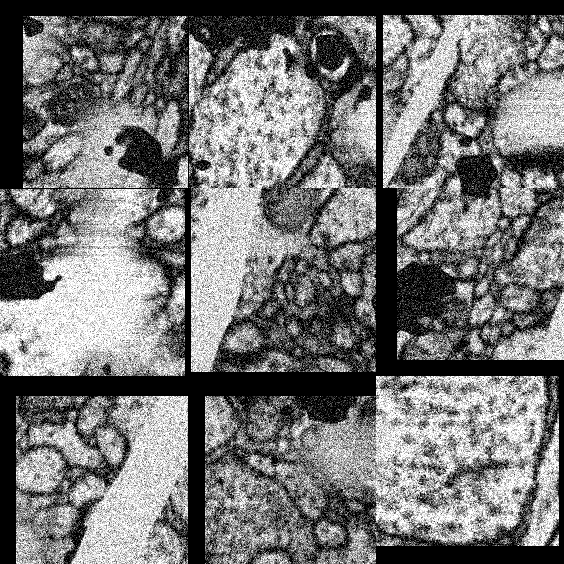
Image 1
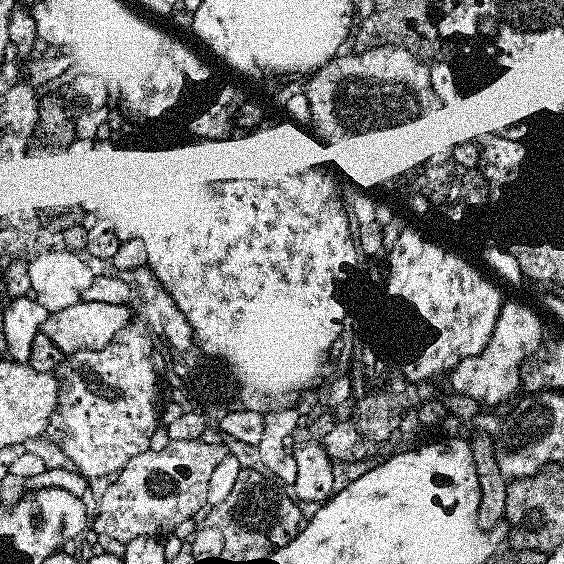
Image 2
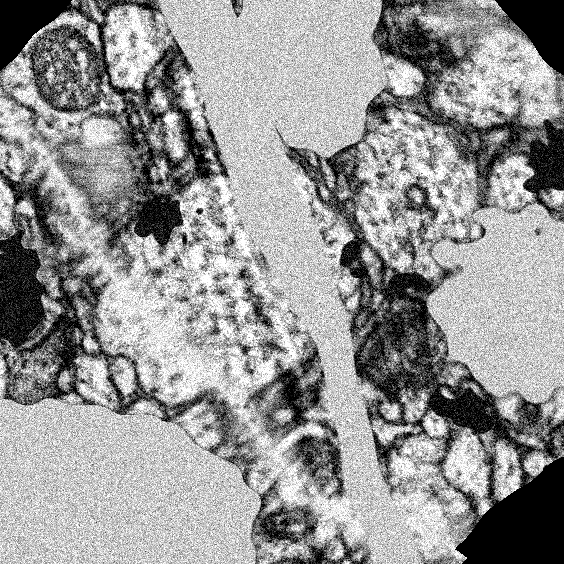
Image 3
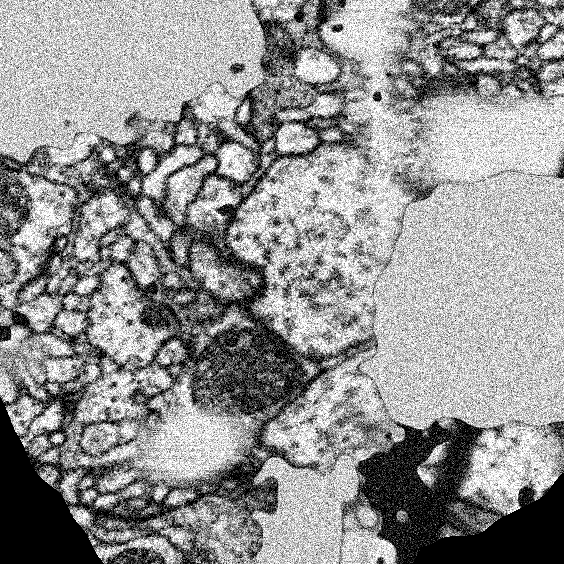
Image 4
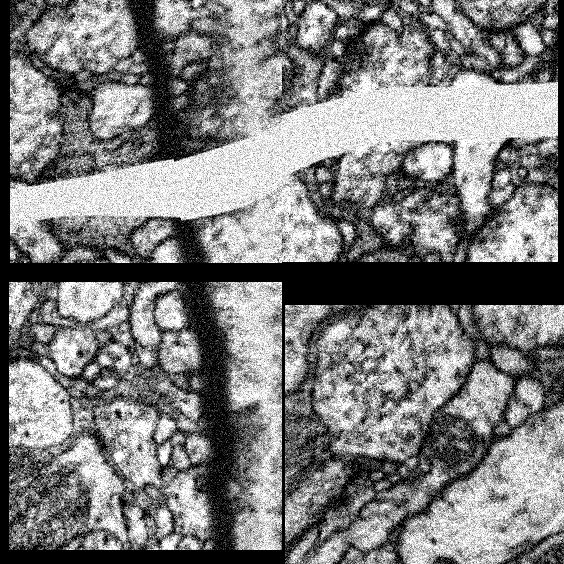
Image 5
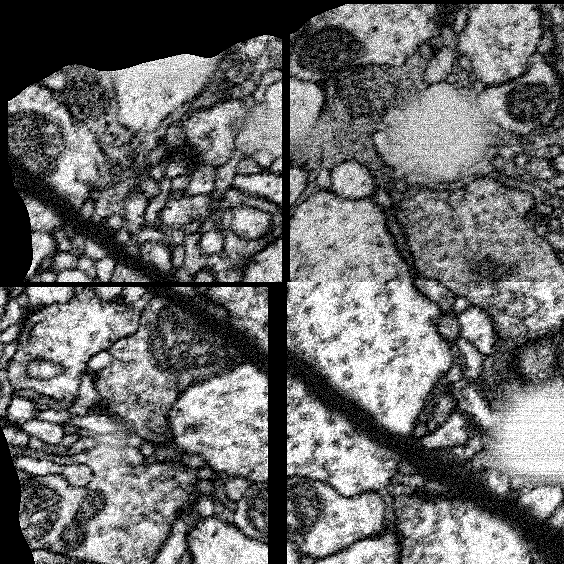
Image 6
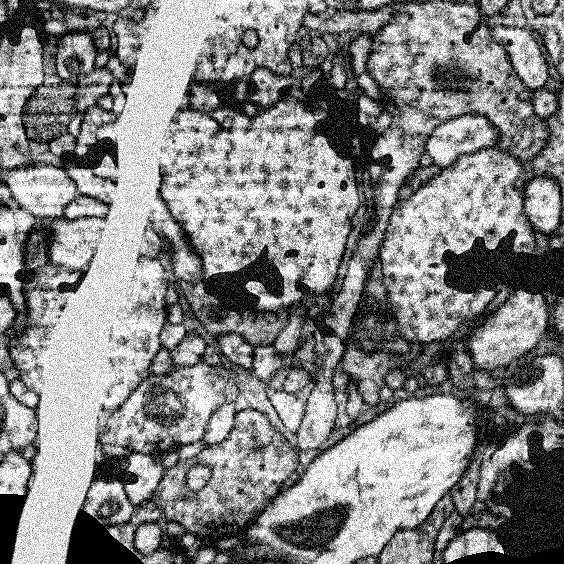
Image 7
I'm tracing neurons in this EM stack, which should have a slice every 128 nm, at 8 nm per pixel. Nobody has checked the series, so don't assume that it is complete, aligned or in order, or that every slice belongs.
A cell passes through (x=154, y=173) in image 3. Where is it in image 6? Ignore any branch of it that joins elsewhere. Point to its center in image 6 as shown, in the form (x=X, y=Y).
(x=474, y=323)

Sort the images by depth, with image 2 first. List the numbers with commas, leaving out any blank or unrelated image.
2, 7, 1, 3, 5, 4, 6

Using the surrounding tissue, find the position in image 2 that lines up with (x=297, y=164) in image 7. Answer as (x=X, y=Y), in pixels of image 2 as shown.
(x=291, y=229)

